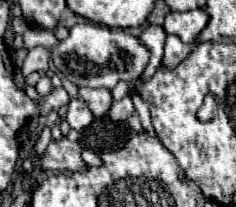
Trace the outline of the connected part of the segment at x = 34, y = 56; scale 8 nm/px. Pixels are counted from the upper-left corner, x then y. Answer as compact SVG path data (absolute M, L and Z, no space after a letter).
M34 47L26 55L22 73L28 77L34 71L46 71L48 69L48 61L50 61L50 51L46 47Z

